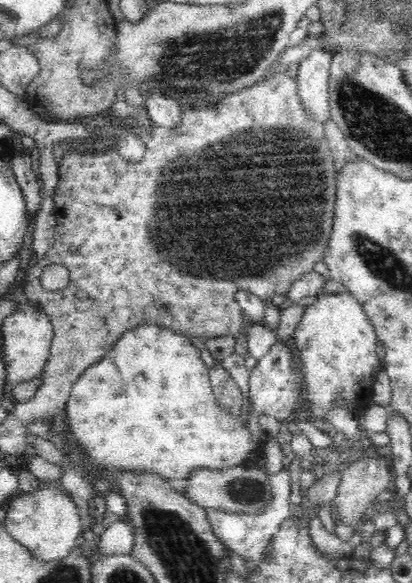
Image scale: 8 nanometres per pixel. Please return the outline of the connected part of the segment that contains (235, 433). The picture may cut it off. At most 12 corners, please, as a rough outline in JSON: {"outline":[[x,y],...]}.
{"outline":[[141,323],[73,384],[100,470],[264,458],[188,336]]}

